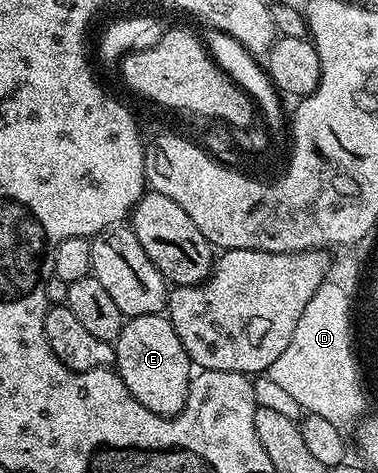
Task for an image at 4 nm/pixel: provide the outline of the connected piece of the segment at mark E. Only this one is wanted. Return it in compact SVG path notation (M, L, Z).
M164 314L135 315L126 318L115 344L117 362L115 370L123 385L151 413L156 415L178 415L187 401L191 364L179 341L179 333Z

